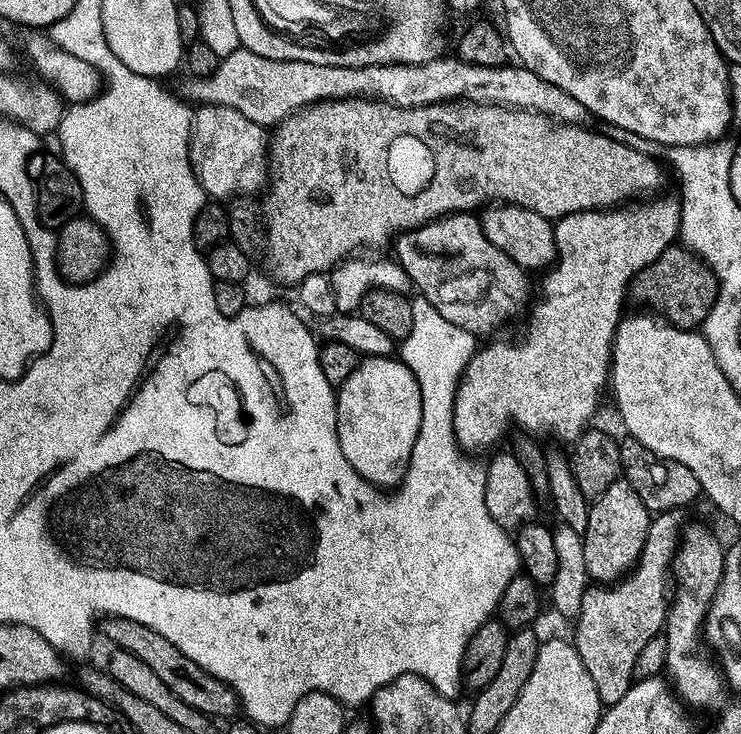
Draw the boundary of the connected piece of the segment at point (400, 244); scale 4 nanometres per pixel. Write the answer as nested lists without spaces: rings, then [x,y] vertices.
[[[453,212],[450,216],[439,216],[438,219],[432,220],[428,224],[423,224],[420,228],[412,228],[408,232],[401,232],[394,241],[394,249],[395,248],[396,256],[400,259],[400,261],[398,261],[398,267],[406,270],[411,287],[413,289],[417,288],[417,290],[420,291],[417,293],[419,293],[422,299],[430,306],[434,306],[434,310],[438,310],[438,314],[442,314],[442,318],[454,322],[454,326],[462,326],[467,332],[473,333],[477,337],[487,337],[489,334],[492,334],[487,334],[487,332],[492,332],[495,328],[502,327],[503,324],[523,306],[524,299],[528,296],[529,273],[523,268],[520,268],[519,265],[511,260],[502,249],[499,249],[494,242],[490,242],[490,238],[483,232],[479,215],[473,214],[472,212]]]

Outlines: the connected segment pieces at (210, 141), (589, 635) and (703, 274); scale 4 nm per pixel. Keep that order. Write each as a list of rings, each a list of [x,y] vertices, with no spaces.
[[[217,104],[199,105],[193,113],[188,151],[193,172],[205,190],[216,200],[228,200],[238,194],[253,195],[268,180],[267,141],[265,129],[236,110]]]
[[[658,512],[651,517],[642,554],[626,576],[612,583],[596,582],[582,594],[580,613],[575,616],[576,630],[572,644],[582,658],[582,666],[594,678],[603,705],[618,702],[633,684],[635,659],[655,636],[661,635],[670,603],[672,559],[682,543],[685,513]]]
[[[673,246],[658,254],[650,266],[638,270],[630,285],[630,296],[640,304],[649,304],[659,319],[675,328],[696,330],[710,314],[719,289],[714,270],[701,256],[687,246]]]

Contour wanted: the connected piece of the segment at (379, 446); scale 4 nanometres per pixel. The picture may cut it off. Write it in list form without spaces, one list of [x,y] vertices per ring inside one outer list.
[[[364,356],[360,364],[338,386],[336,392],[336,437],[342,446],[346,462],[363,480],[368,480],[381,490],[392,490],[404,479],[412,463],[414,442],[422,422],[422,394],[417,373],[406,367],[403,359],[392,356]]]

